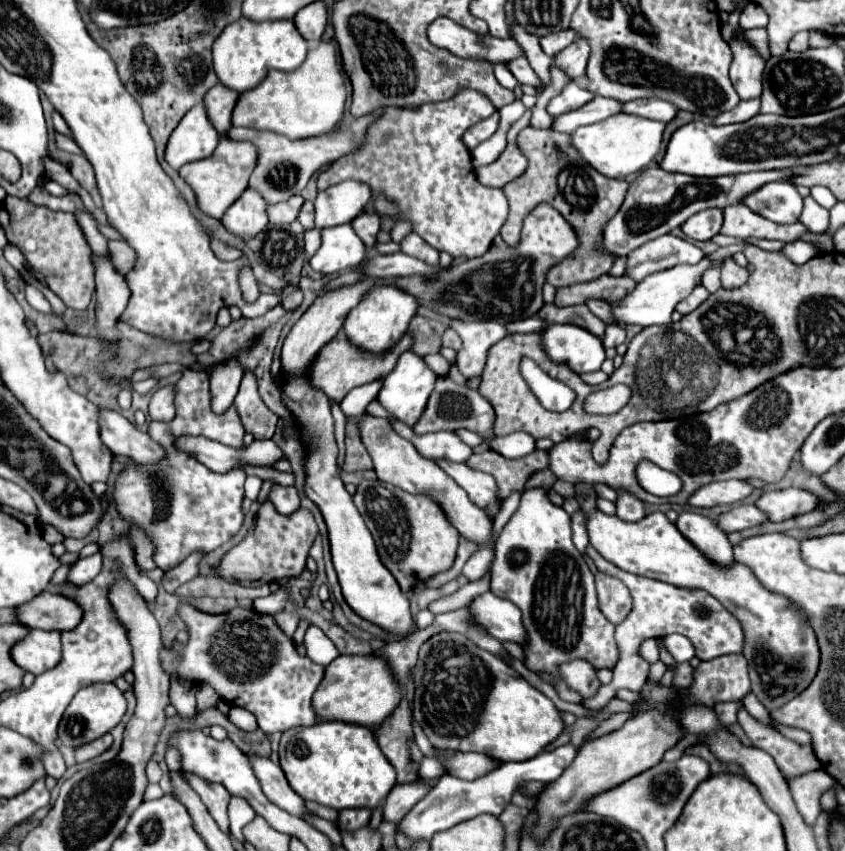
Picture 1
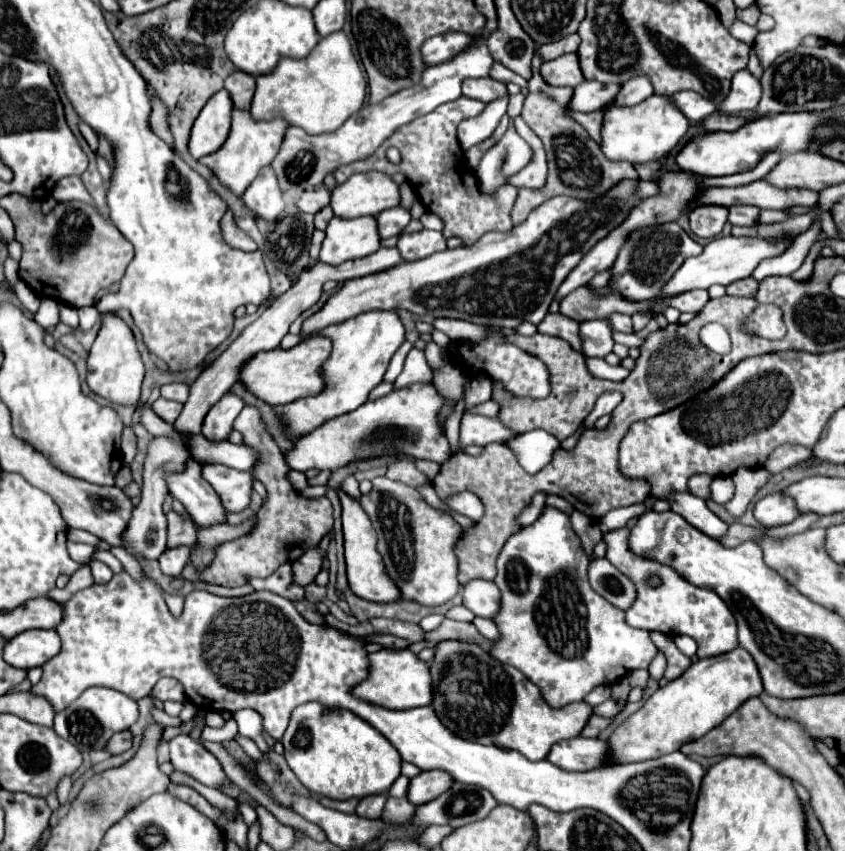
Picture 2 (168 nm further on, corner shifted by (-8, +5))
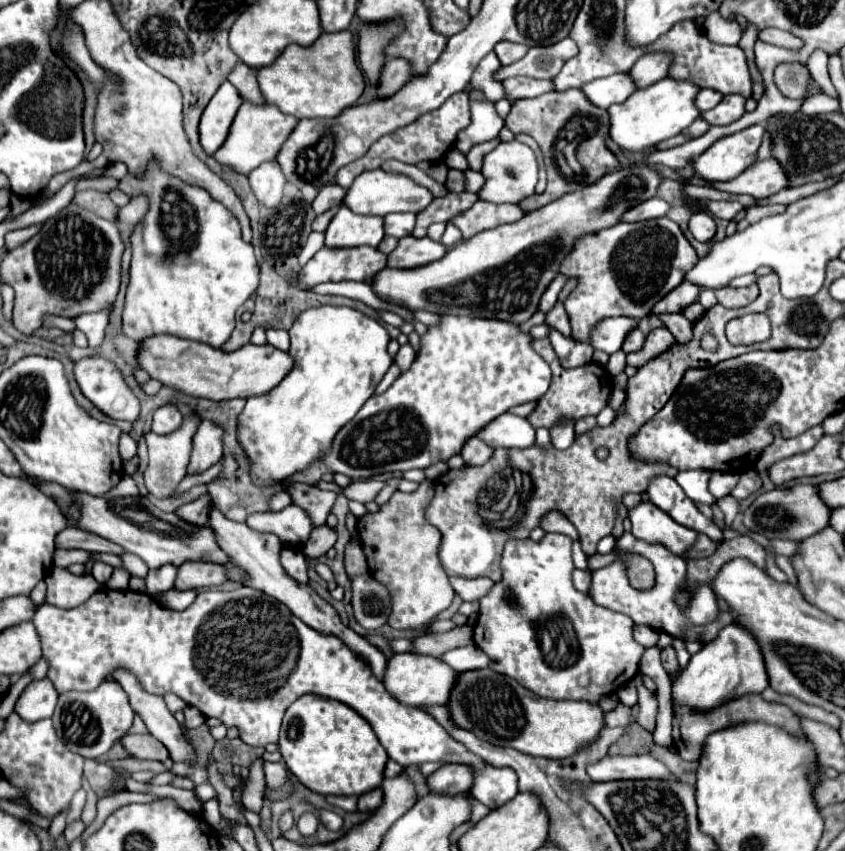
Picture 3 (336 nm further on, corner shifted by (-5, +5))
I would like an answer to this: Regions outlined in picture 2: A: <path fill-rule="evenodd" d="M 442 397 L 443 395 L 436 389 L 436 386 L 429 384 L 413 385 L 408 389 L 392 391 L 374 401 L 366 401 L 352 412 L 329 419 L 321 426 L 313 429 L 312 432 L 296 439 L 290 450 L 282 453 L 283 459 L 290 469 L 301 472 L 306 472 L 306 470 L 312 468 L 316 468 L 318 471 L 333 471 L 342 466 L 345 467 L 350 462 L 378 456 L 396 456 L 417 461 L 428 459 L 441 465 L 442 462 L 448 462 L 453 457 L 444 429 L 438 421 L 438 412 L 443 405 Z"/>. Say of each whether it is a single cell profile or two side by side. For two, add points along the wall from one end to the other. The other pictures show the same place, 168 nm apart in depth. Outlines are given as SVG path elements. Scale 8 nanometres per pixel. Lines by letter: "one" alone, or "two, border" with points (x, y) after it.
A: one

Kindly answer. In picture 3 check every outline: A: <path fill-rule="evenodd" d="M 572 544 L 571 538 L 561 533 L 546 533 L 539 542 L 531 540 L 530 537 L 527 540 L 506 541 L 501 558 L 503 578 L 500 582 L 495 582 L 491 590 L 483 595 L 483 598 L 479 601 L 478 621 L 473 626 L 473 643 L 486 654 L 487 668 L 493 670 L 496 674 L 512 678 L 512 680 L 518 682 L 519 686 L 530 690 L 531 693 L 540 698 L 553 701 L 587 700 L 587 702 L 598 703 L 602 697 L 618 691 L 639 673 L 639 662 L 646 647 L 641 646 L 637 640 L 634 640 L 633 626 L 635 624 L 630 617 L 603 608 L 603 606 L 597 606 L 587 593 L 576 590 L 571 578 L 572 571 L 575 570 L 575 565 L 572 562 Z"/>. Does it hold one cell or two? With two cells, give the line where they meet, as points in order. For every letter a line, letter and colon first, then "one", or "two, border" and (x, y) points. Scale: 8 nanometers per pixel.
A: one

